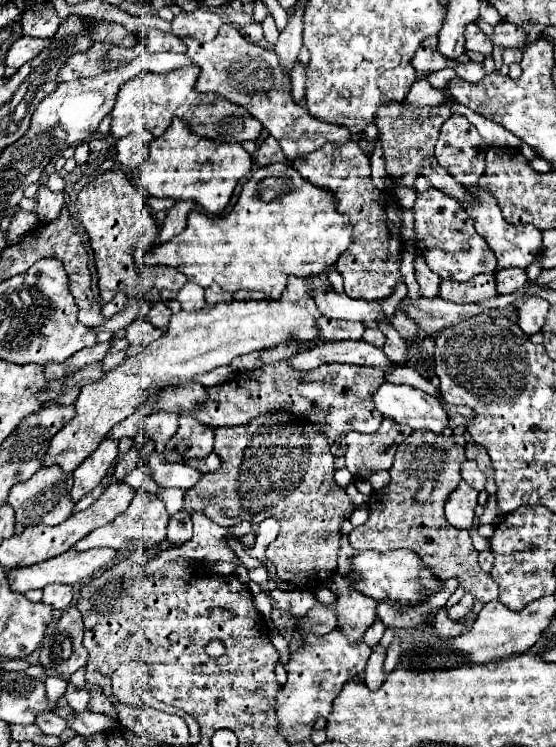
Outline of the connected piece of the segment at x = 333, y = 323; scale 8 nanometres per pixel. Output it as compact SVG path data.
M321 316L319 318L319 328L321 328L321 336L315 342L323 342L323 340L359 340L365 332L365 324L363 322L347 322L347 320L331 320Z

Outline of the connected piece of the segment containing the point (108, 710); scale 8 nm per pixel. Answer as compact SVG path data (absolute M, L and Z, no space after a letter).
M93 692L93 694L91 694L91 704L89 704L89 708L91 708L91 712L103 712L103 714L109 714L109 716L117 718L111 700L107 700L103 692Z

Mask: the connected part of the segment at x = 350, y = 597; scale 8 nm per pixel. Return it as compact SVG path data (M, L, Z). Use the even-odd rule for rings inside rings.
M345 588L345 592L337 596L333 612L339 622L335 630L339 630L351 644L361 642L365 630L379 618L377 600L367 598L351 588Z

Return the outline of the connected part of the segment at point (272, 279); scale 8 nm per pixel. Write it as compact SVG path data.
M271 164L257 168L251 178L243 184L241 196L233 210L223 218L207 218L203 212L191 212L187 218L187 226L181 234L155 246L149 254L137 254L137 266L173 266L181 274L187 276L189 282L195 282L203 288L217 282L227 292L245 290L261 290L271 300L279 300L281 292L287 286L289 276L315 276L323 274L329 266L337 262L337 258L349 248L351 222L345 214L337 210L337 200L329 190L323 190L311 182L307 182L291 164Z

